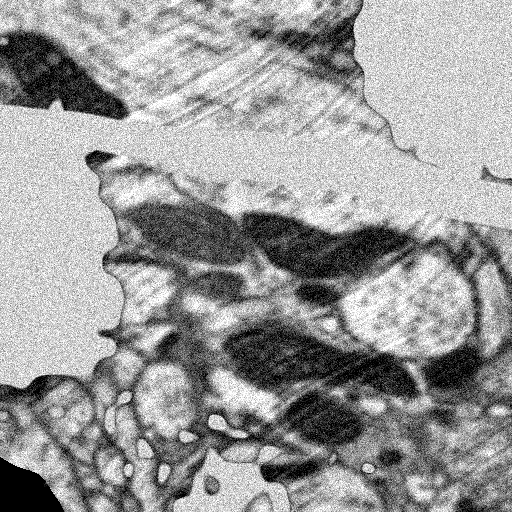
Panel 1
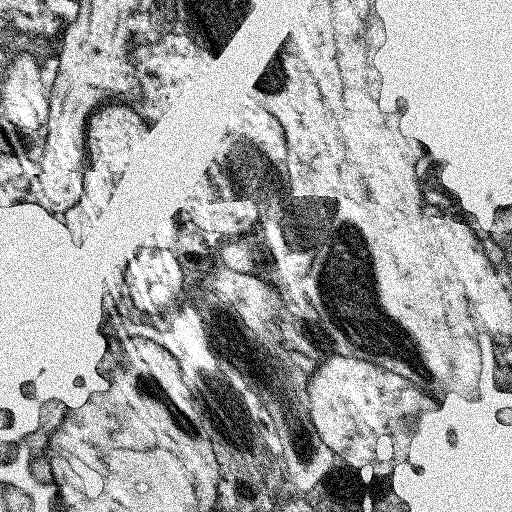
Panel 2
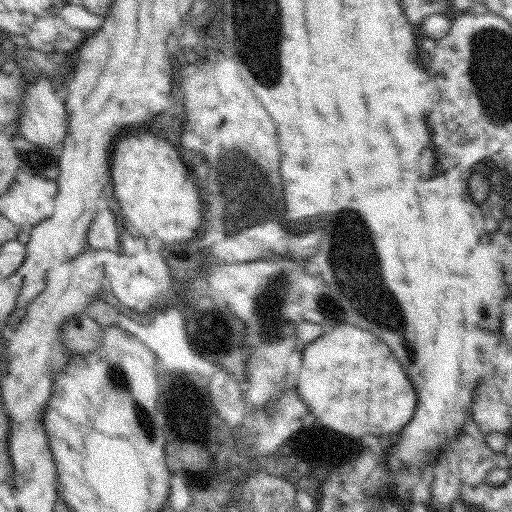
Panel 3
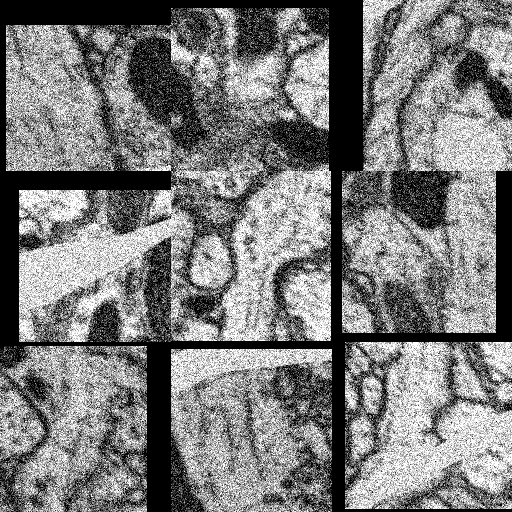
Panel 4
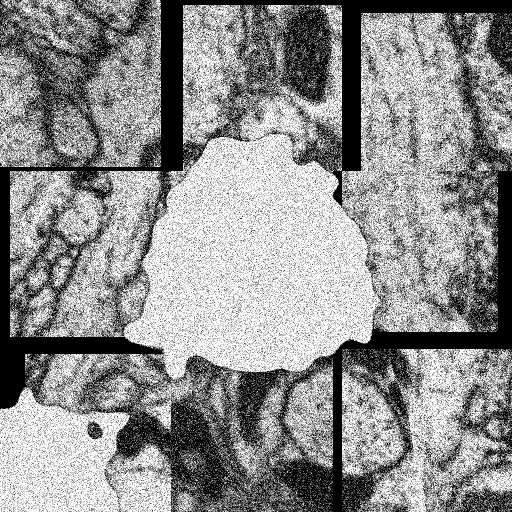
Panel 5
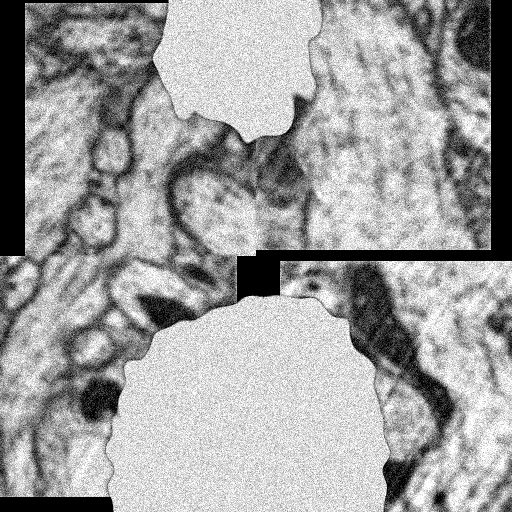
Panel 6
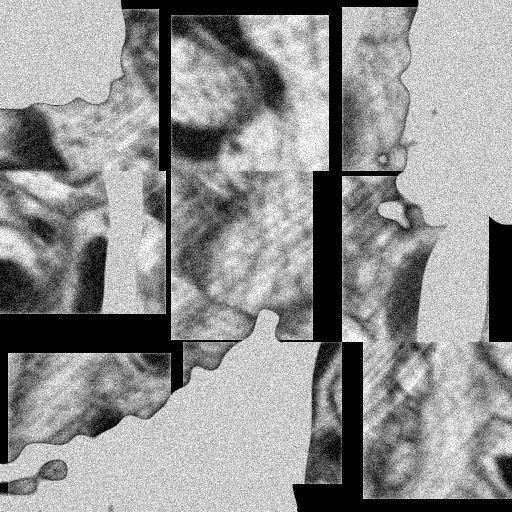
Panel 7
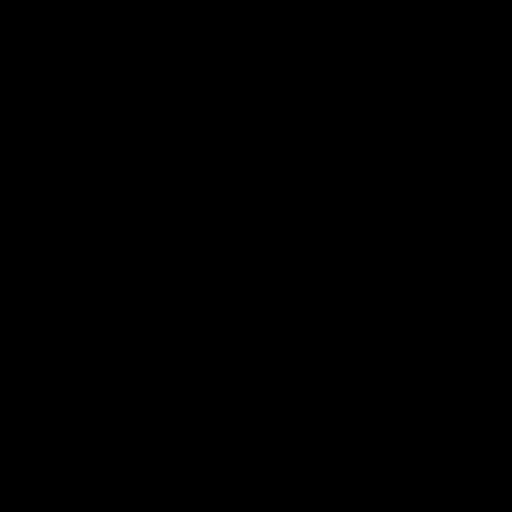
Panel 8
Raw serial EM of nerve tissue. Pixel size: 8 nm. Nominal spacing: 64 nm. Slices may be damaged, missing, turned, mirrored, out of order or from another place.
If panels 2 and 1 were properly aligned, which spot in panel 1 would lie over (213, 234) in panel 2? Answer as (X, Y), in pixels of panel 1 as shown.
(168, 306)

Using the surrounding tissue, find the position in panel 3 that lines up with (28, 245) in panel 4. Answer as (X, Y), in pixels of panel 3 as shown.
(187, 259)

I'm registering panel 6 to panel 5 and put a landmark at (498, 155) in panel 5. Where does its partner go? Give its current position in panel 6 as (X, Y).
(467, 150)

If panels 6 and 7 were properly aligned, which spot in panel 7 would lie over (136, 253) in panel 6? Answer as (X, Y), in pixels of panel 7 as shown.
(443, 393)

